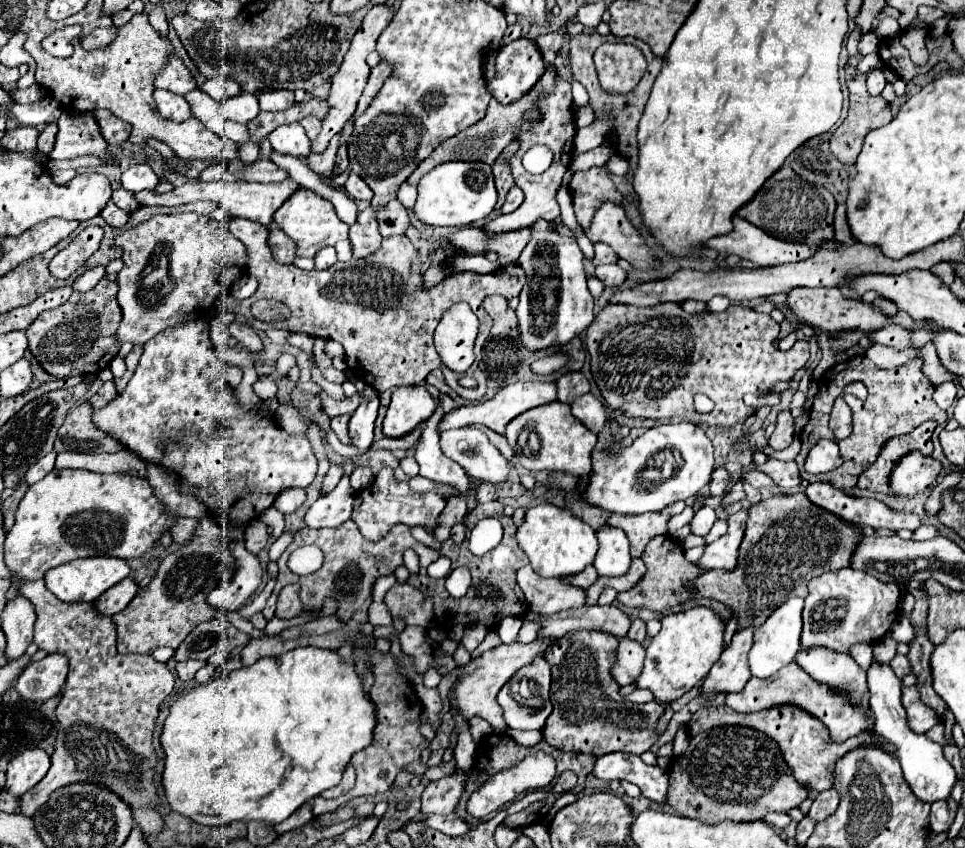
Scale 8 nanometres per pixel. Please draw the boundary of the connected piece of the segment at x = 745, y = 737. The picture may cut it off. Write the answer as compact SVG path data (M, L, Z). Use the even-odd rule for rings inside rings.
M721 726L709 732L703 732L691 738L689 748L673 758L669 766L669 792L667 804L681 816L699 818L703 822L721 822L725 818L743 822L743 820L763 820L771 812L787 814L791 808L797 808L807 798L807 788L803 788L793 774L789 772L777 744L765 734L741 728L741 726Z

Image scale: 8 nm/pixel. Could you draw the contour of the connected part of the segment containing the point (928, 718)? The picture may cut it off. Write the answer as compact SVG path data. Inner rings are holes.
M917 686L903 688L903 708L907 710L911 730L915 730L919 734L925 734L929 728L933 728L937 722L941 722L941 716L921 702Z

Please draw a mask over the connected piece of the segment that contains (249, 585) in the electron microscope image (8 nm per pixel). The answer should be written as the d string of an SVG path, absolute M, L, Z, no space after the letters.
M243 540L229 542L229 552L237 558L237 572L233 580L221 582L207 598L209 604L225 612L239 610L245 604L245 600L257 590L263 574L257 556L245 550Z

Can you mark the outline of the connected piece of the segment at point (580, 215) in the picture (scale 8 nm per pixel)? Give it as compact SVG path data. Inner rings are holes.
M589 168L585 172L575 172L569 184L569 192L573 198L573 206L575 206L575 216L577 222L583 228L589 228L589 224L593 222L593 216L597 212L597 208L601 208L601 204L605 202L613 202L613 204L625 204L623 194L617 192L615 184L611 182L611 178L607 176L605 168Z

